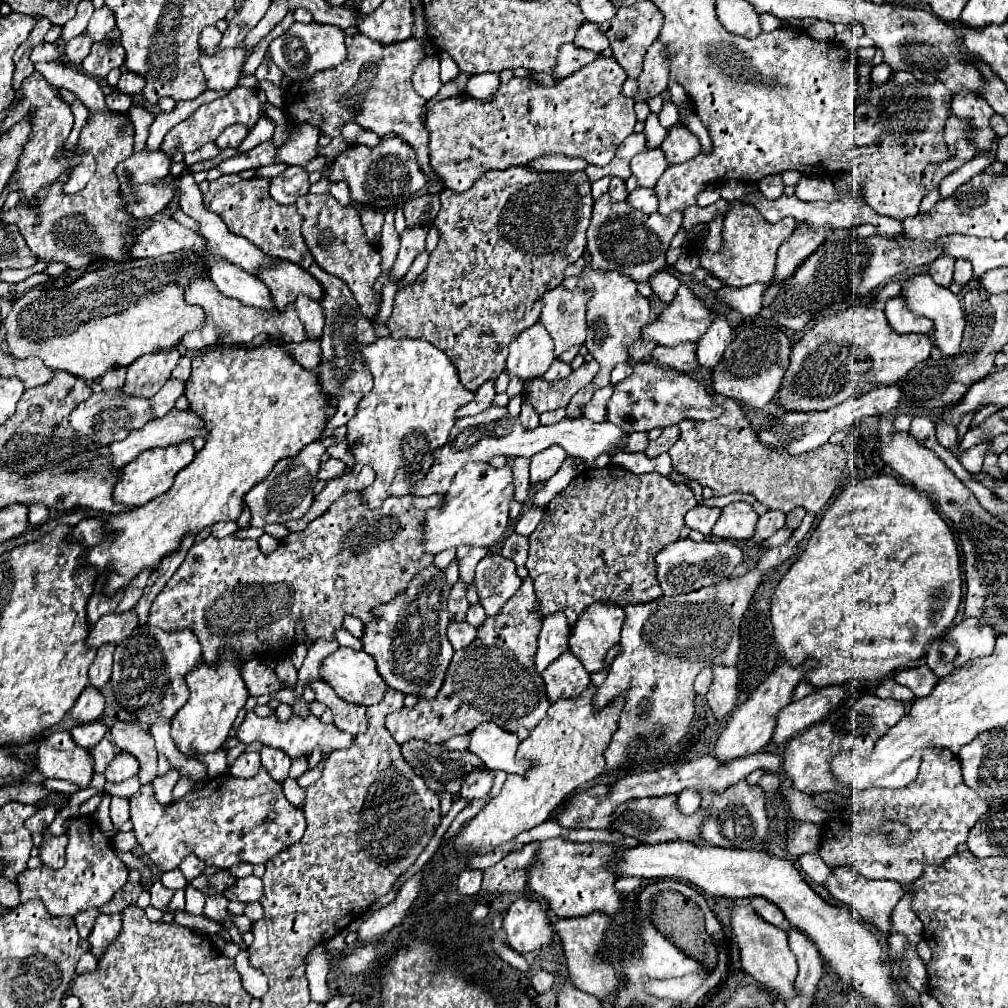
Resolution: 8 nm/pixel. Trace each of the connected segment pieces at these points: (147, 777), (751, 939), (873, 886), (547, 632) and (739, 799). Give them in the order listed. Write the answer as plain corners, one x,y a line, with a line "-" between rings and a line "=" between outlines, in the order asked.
118,721
112,727
112,741
120,751
126,751
130,755
134,755
140,763
140,783
150,783
154,781
154,777
158,775
156,769
156,749
154,749
154,739
150,737
150,733
138,725
126,723
126,721
=
738,901
738,905
732,907
732,931
740,947
744,971
752,975
764,989
776,993
778,999
788,1001
796,997
798,993
794,989
794,977
798,975
798,965
794,953
788,947
788,935
782,929
768,925
760,917
754,917
754,909
746,901
=
838,865
832,867
830,877
824,881
824,887
828,889
828,893
846,903
850,909
854,909
854,913
860,913
862,921
876,925
876,929
884,929
884,925
890,925
890,916
894,911
894,905
902,899
902,895
906,893
904,887
900,887
896,881
872,881
862,877
862,873
858,873
858,869
850,869
850,865
=
552,613
544,619
542,631
538,635
538,653
536,653
536,671
542,673
554,659
568,651
570,625
564,613
=
738,781
734,789
722,793
700,793
702,809
710,809
710,819
702,825
702,839
714,847
732,847
732,849
758,849
768,835
768,819
764,809
764,791
760,785
748,785

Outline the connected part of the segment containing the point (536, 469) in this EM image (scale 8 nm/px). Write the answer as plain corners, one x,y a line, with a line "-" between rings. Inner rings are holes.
558,445
536,453
530,461
530,481
532,483
548,481
560,469
564,459
566,459
566,451

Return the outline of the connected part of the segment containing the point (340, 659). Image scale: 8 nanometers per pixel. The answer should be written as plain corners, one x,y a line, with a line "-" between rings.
338,647
334,653
330,653
322,663
322,679
336,691
336,695
350,703
360,705
374,705
382,701
386,683
382,677
378,677
378,671
374,669
374,659
364,651
354,651
348,647

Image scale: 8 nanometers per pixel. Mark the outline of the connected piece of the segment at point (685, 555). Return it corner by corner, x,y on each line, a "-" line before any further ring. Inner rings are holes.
678,539
666,545
656,555
656,577
664,591
664,595
680,595
690,593
700,587
708,587
718,583
734,571
736,565
742,563
742,549
730,541
692,541
692,539

